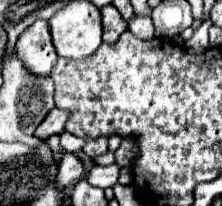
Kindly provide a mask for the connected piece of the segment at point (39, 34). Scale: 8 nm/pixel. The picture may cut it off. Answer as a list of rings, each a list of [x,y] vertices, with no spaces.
[[[43,19],[35,21],[31,27],[27,27],[19,35],[17,55],[33,75],[37,75],[37,77],[51,75],[51,69],[57,61],[57,53],[53,49],[47,21],[43,21]]]

